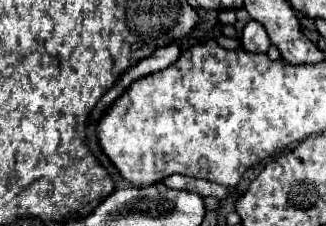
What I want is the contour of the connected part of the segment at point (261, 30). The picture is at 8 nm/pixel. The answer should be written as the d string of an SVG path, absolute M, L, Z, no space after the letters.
M250 20L242 30L242 48L248 52L266 52L270 48L270 36L262 22Z

